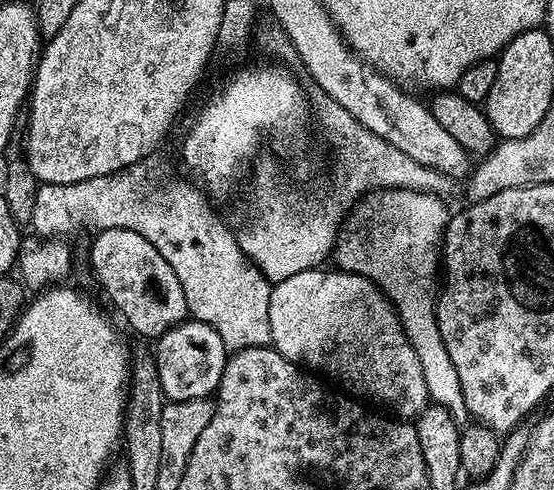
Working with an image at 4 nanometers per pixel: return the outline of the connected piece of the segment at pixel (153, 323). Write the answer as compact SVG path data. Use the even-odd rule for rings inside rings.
M129 228L100 230L91 242L91 270L119 314L143 338L156 340L188 317L185 296L165 256Z

